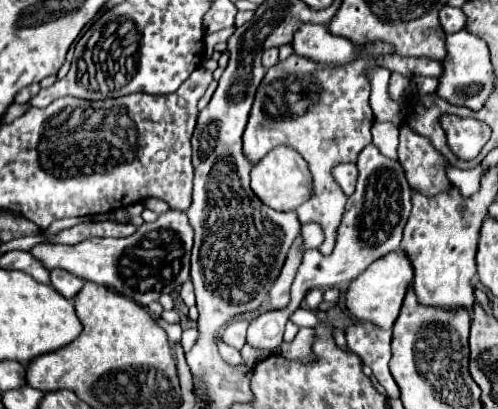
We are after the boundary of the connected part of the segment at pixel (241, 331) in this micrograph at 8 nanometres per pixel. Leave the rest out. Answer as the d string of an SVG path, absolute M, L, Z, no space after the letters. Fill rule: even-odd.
M234 321L224 329L224 343L232 347L242 347L246 341L248 321Z

